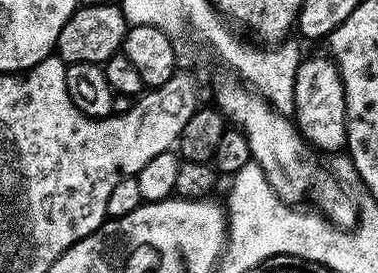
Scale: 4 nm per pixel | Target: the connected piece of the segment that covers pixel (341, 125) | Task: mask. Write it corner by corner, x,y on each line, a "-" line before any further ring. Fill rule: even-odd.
322,54
316,55
315,58
303,57
302,63
298,65
298,71
294,74
292,121
311,147
319,151
338,150
346,146
344,84
334,59

